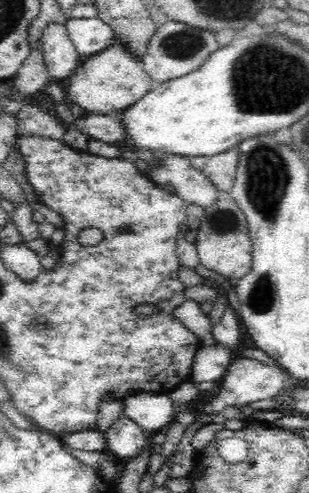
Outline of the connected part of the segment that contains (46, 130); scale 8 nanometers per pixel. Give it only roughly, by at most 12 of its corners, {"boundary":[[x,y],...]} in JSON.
{"boundary":[[22,105],[19,136],[62,140],[63,126],[45,108]]}

